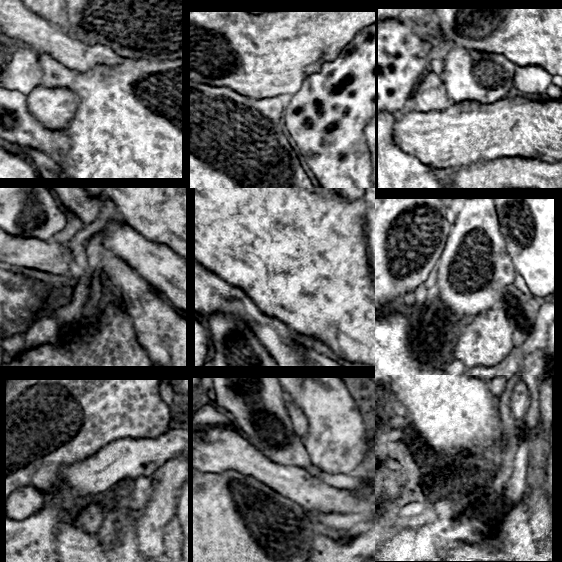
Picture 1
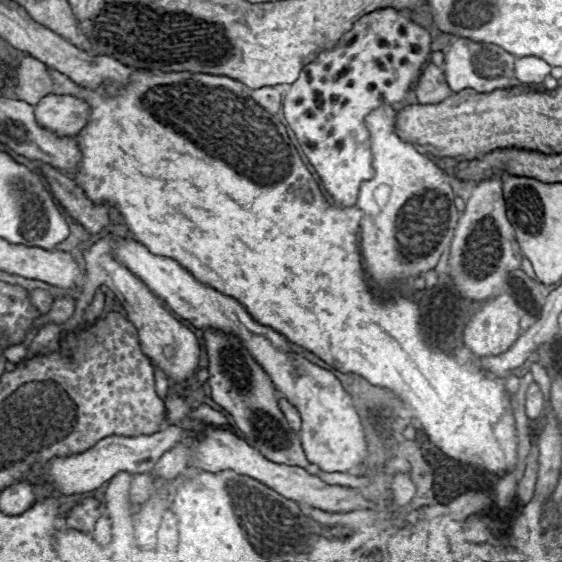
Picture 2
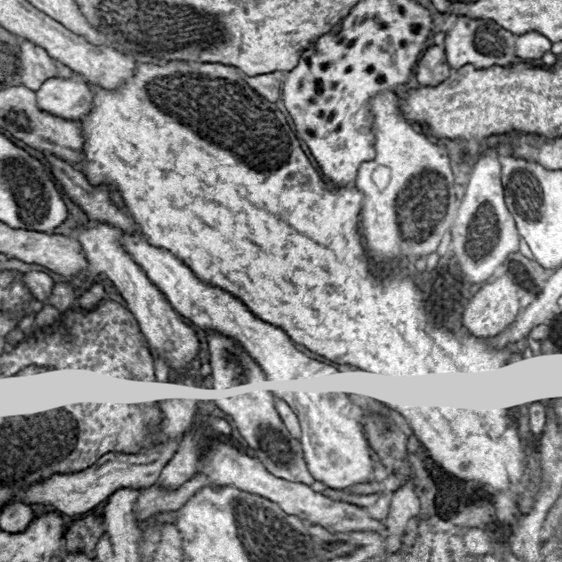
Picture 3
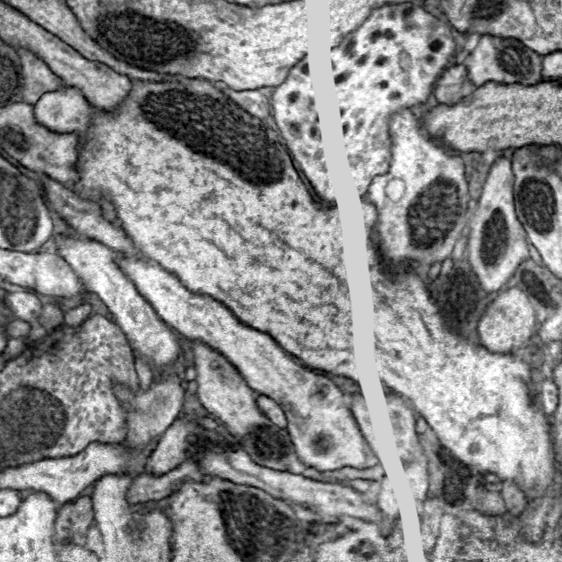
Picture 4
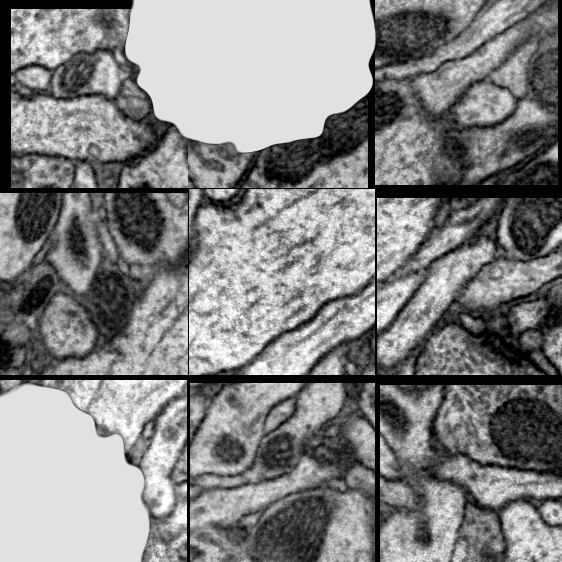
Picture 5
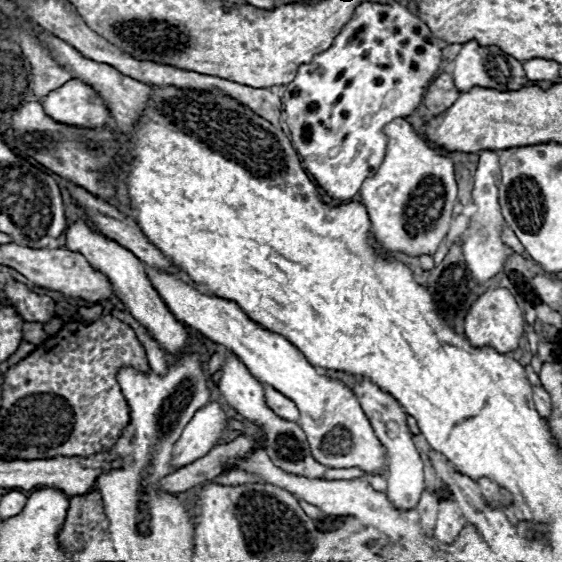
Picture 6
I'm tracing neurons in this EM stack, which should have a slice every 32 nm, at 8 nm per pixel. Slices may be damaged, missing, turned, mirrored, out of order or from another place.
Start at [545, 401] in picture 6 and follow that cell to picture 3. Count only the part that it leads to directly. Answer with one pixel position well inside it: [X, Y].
[537, 417]

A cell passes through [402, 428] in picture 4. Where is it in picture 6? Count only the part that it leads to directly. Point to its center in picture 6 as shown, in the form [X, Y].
[405, 485]

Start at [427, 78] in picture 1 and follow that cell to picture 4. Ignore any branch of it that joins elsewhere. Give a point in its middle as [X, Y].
[452, 87]

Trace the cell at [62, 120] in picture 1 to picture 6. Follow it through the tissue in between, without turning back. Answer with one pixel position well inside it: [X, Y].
[75, 105]

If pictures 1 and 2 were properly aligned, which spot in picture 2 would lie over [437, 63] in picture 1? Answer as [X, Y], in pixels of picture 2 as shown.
[435, 54]

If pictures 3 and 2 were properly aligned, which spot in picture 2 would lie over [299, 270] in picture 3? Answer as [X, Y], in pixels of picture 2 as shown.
[300, 279]

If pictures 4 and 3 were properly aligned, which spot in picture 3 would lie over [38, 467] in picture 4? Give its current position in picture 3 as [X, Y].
[48, 483]

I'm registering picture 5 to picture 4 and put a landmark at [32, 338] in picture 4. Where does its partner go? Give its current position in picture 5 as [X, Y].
[519, 347]

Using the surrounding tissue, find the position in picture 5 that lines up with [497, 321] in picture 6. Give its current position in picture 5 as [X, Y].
[64, 326]

